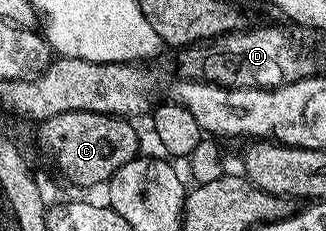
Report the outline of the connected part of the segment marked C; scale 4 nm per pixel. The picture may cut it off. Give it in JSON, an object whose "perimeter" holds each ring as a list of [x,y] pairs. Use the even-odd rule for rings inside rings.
{"perimeter":[[[62,112],[39,123],[40,146],[60,169],[64,178],[76,186],[106,184],[122,168],[141,153],[140,134],[127,118],[115,118],[98,112]]]}

